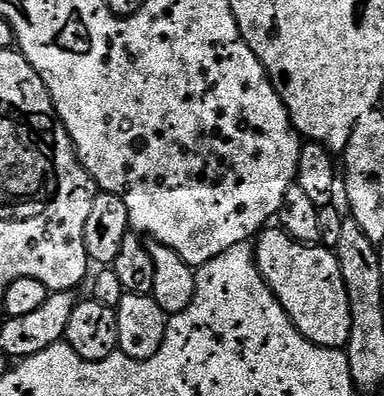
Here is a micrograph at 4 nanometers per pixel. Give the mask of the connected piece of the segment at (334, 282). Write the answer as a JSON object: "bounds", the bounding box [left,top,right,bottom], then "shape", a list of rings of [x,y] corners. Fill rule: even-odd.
{"bounds":[254,225,352,348],"shape":[[[276,225],[260,232],[254,250],[262,277],[292,324],[314,345],[347,348],[352,333],[352,305],[335,250],[300,243]]]}

